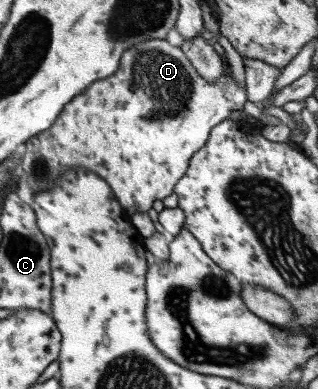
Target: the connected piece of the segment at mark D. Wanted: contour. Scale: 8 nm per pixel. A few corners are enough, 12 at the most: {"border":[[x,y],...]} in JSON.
{"border":[[179,46],[125,49],[25,142],[32,195],[69,169],[128,217],[163,200],[247,94]]}

